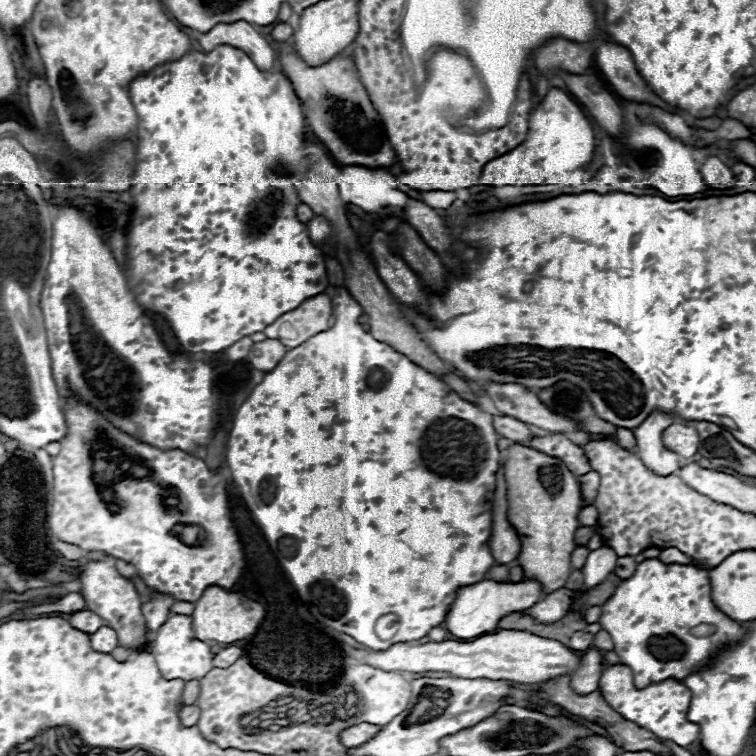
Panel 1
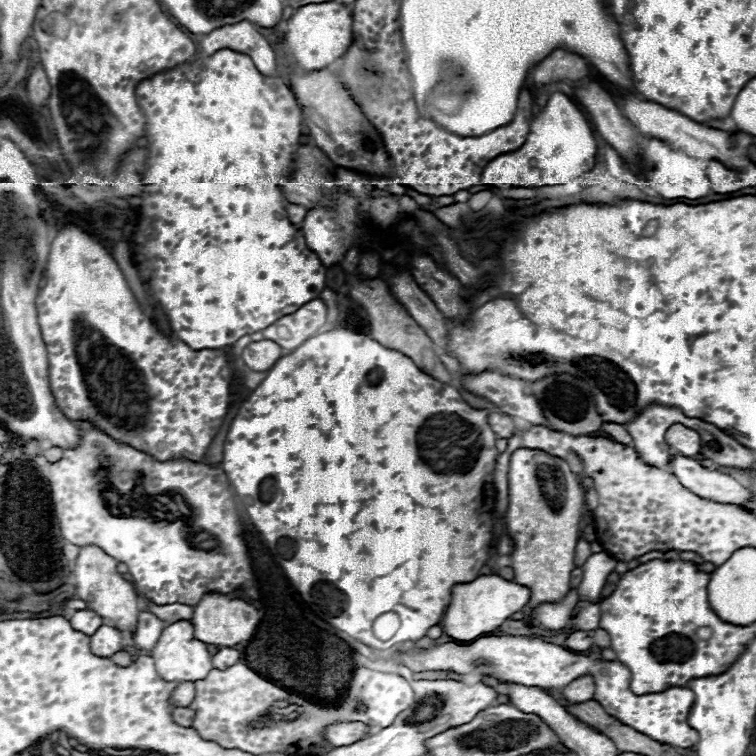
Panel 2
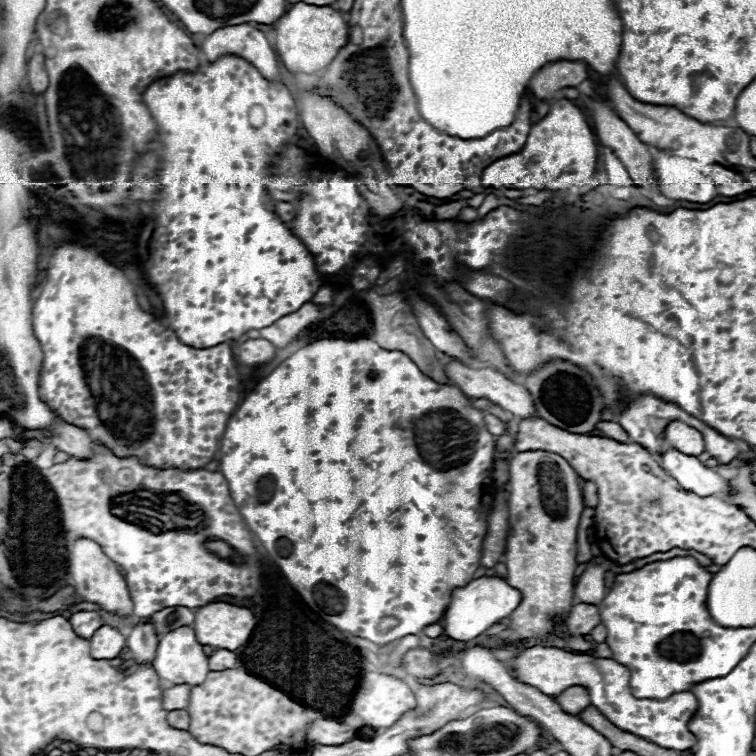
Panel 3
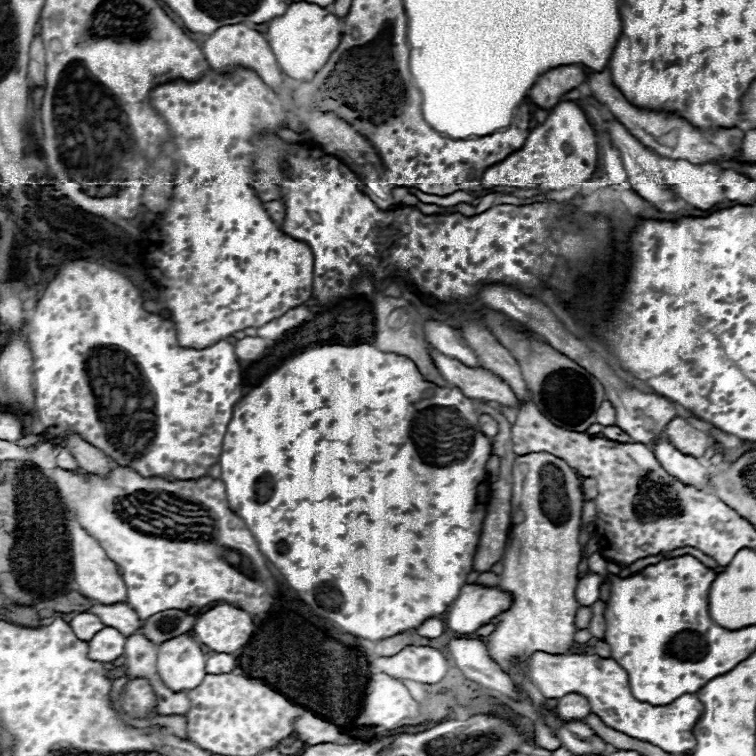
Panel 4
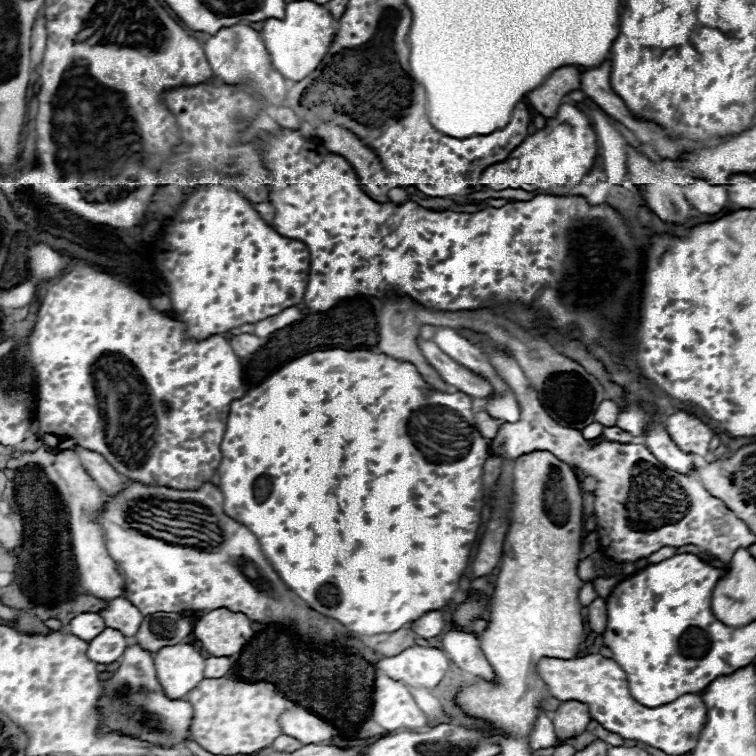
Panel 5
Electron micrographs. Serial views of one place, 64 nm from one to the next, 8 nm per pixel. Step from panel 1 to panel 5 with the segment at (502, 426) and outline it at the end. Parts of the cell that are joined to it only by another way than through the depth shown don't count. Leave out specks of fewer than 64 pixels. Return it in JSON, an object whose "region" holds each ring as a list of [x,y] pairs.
{"region":[[[478,412],[478,414],[474,414],[474,420],[476,420],[478,432],[480,432],[484,438],[492,440],[492,438],[498,434],[500,422],[496,422],[488,412]]]}

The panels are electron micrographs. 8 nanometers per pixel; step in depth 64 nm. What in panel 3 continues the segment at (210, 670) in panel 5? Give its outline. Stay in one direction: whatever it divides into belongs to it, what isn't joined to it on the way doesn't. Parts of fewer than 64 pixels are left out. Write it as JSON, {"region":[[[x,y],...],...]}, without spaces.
{"region":[[[216,650],[208,660],[210,670],[228,670],[228,668],[234,668],[236,662],[238,662],[238,656],[232,650]]]}

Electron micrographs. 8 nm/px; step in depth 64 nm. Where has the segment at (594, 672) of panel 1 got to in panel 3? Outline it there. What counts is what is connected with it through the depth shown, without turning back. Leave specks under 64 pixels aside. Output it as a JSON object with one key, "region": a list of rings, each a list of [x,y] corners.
{"region":[[[570,686],[564,690],[564,694],[556,696],[556,702],[562,706],[564,712],[568,714],[578,714],[590,704],[590,694],[584,690],[584,686]]]}

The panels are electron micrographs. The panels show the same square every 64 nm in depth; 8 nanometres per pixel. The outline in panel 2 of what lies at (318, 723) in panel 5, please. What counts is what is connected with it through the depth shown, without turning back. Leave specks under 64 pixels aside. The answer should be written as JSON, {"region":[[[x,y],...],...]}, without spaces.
{"region":[[[350,722],[350,724],[334,724],[326,730],[326,740],[334,746],[350,746],[364,736],[368,736],[368,726],[362,722]]]}

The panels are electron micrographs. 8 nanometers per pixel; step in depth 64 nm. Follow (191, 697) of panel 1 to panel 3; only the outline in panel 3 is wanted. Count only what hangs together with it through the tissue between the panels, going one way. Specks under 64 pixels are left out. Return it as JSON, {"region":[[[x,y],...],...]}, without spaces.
{"region":[[[178,686],[178,688],[166,688],[162,706],[166,710],[184,710],[190,702],[190,690],[192,686]]]}

